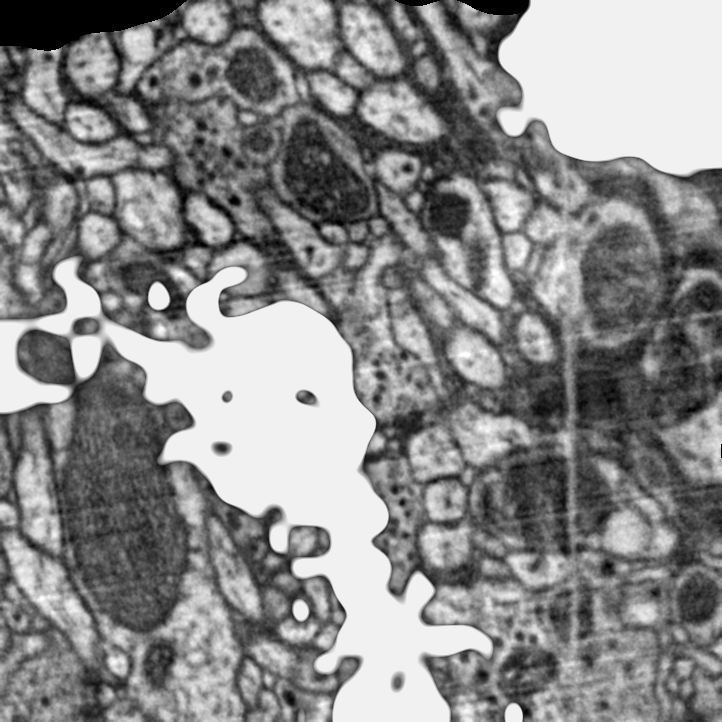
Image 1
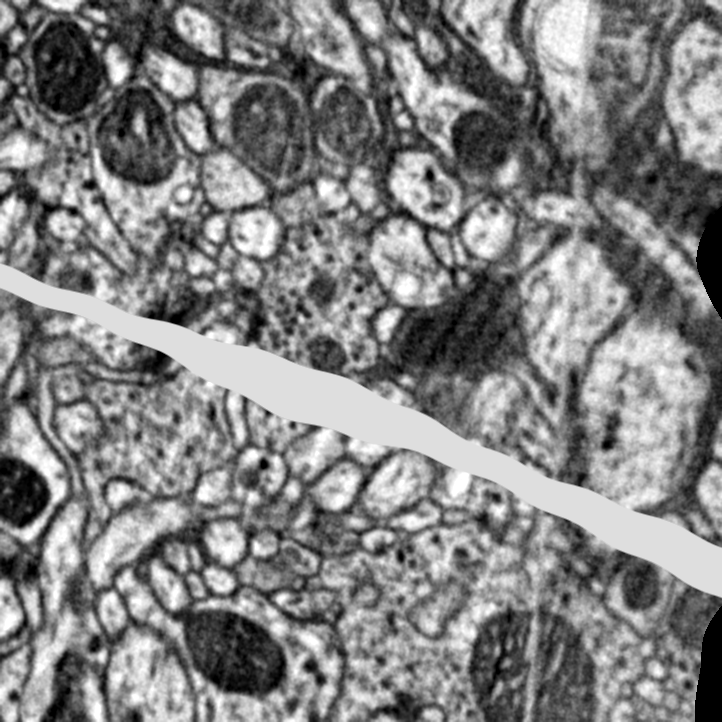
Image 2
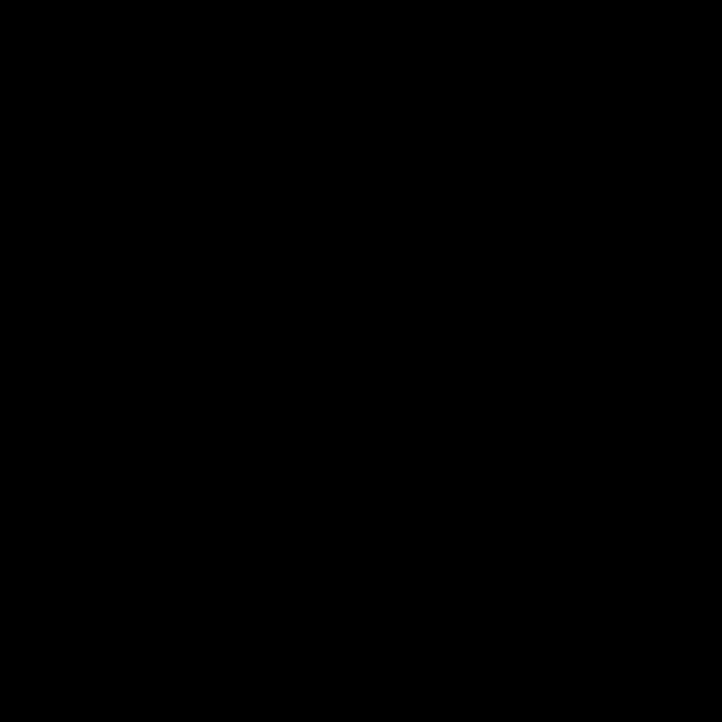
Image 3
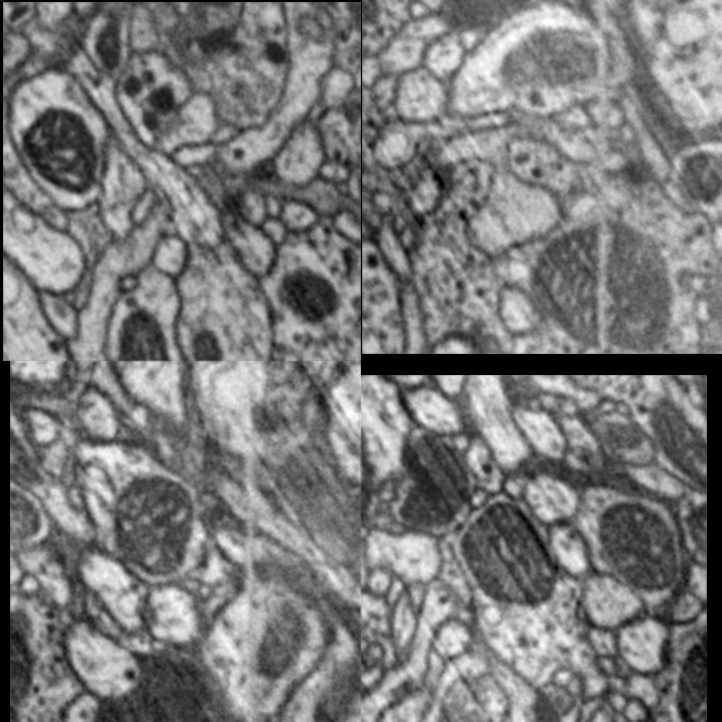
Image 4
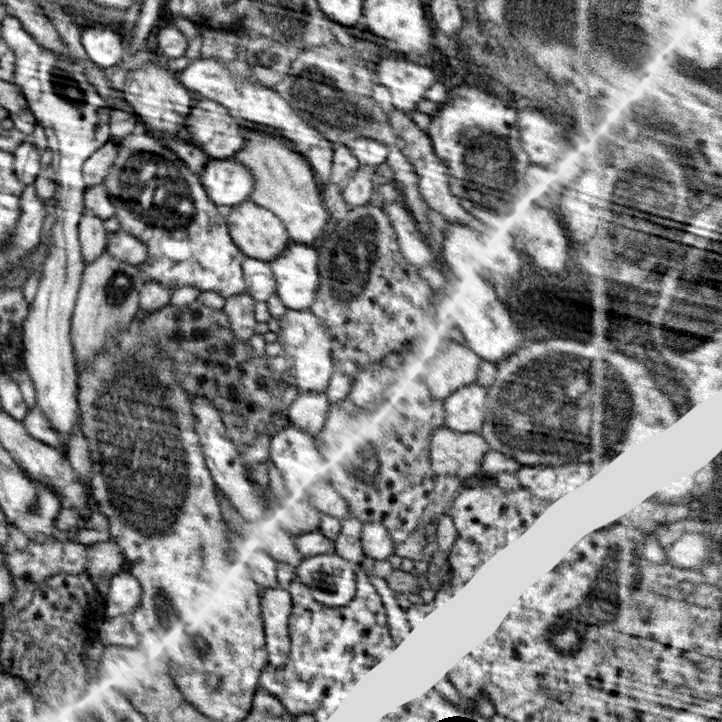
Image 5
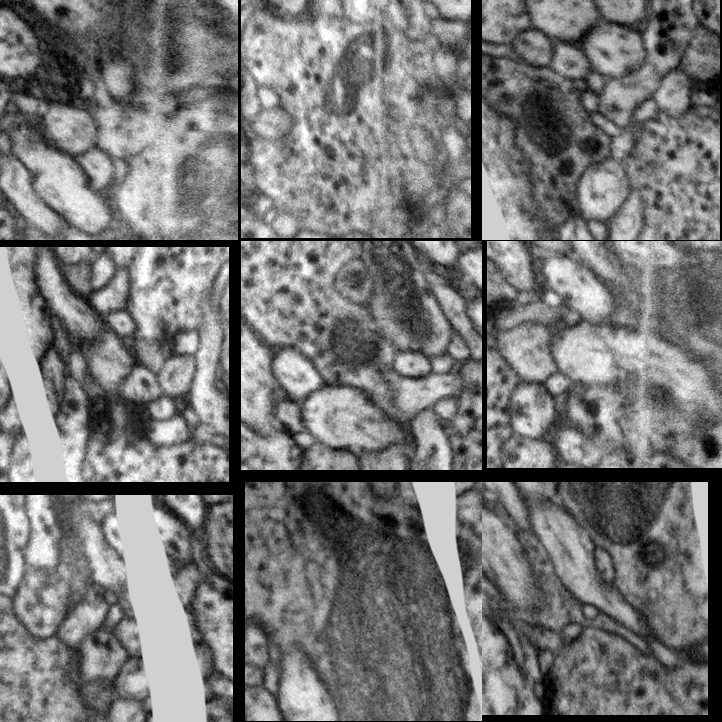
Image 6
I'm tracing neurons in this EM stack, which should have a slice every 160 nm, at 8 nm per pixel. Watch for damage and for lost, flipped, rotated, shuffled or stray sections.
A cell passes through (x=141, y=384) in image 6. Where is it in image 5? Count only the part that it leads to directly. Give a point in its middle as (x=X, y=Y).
(x=329, y=578)

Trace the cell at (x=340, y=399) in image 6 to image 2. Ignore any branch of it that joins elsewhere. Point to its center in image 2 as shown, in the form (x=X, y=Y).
(x=195, y=129)

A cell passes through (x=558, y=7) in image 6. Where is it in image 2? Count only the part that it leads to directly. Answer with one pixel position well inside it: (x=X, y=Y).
(x=229, y=186)

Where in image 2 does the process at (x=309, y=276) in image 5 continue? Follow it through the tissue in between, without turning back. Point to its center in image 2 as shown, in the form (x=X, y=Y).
(x=254, y=232)

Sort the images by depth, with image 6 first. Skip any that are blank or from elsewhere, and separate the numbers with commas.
6, 1, 5, 4, 2

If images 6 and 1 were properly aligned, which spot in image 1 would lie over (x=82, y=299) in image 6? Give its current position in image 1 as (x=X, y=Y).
(x=280, y=620)

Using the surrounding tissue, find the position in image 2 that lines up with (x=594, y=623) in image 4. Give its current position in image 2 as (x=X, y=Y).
(x=220, y=216)

